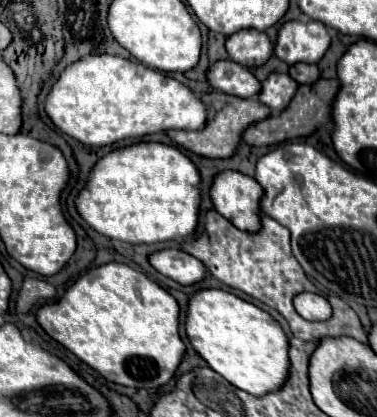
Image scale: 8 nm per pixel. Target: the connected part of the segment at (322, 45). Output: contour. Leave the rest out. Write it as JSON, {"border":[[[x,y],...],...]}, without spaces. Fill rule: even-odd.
{"border":[[[287,21],[279,29],[275,55],[289,65],[317,63],[331,45],[327,27],[321,21]]]}

